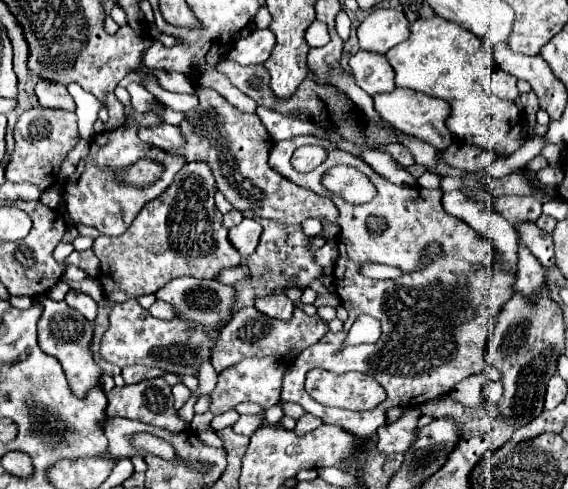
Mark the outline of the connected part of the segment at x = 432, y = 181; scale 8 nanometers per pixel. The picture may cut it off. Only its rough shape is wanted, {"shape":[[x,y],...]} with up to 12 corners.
{"shape":[[426,171],[418,185],[440,189],[442,175]]}

